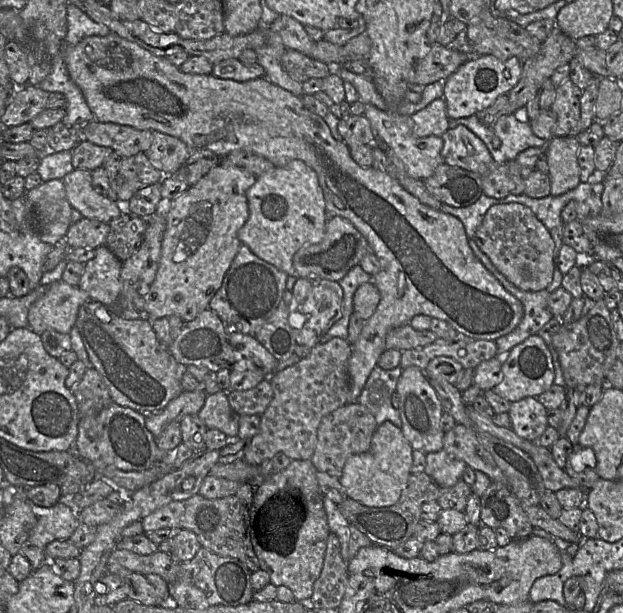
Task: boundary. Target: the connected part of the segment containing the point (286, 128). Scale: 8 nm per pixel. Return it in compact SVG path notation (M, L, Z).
M113 32L106 36L94 35L85 37L76 45L63 46L63 57L71 80L82 91L96 121L126 125L138 130L158 131L177 137L187 145L190 150L190 154L192 151L209 150L218 157L224 157L234 151L246 150L265 157L272 162L275 167L283 167L292 160L301 160L316 172L319 184L323 190L326 212L333 214L334 216L343 217L350 221L367 240L372 252L377 256L380 262L380 271L372 277L372 283L377 287L380 293L379 304L374 314L368 320L364 321L363 328L358 339L351 345L351 355L348 361L350 392L347 403L357 402L371 371L377 366L379 357L384 351L386 351L385 342L388 332L394 328L410 324L411 319L416 315L426 315L431 318L443 320L450 324L456 331L467 337L489 341L495 341L496 339L509 334L521 322L524 315L522 303L510 294L476 257L468 245L468 237L463 223L453 215L443 213L441 210L436 210L422 204L418 198L406 191L397 179L392 178L377 169L363 168L358 165L351 157L350 148L347 144L343 141L336 140L332 136L327 123L322 117L311 112L304 106L302 97L294 95L288 90L268 81L264 77L246 82L237 82L231 79L221 79L212 74L200 75L183 73L179 68L170 63L166 57L156 56L136 43L128 41Z

